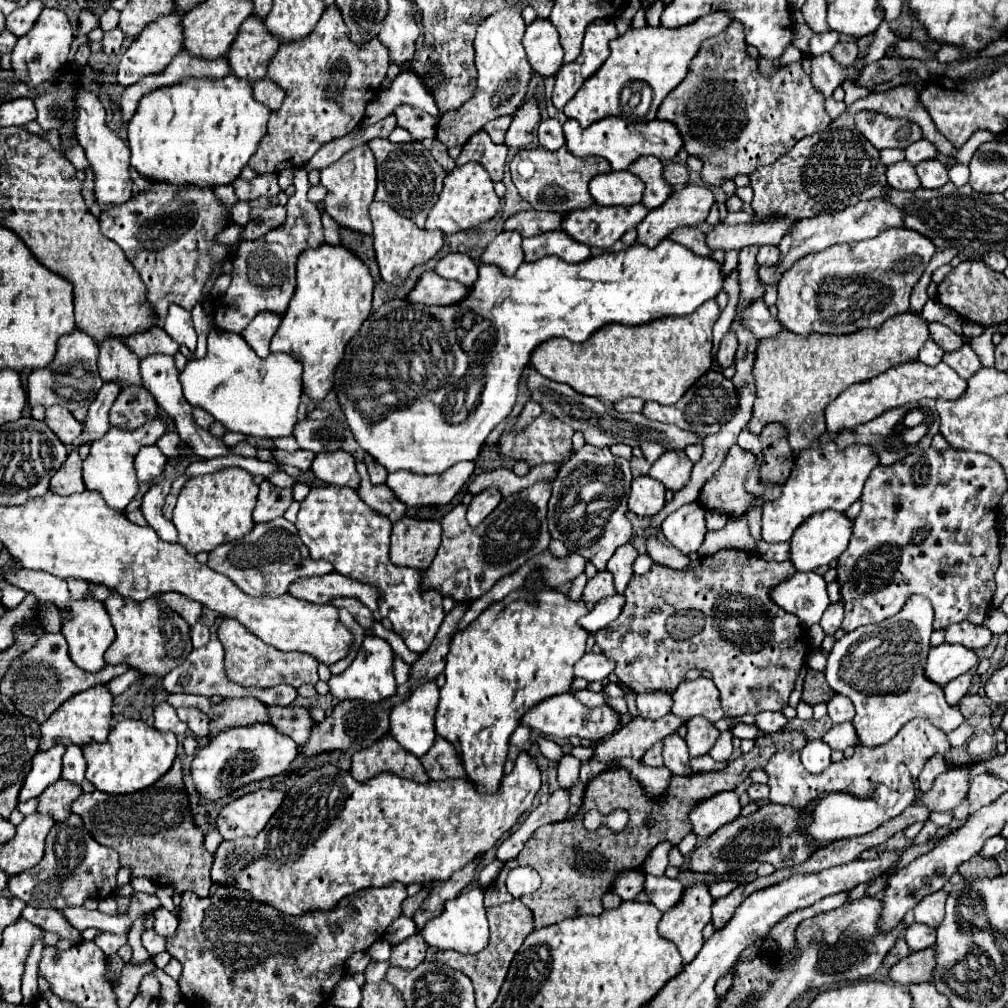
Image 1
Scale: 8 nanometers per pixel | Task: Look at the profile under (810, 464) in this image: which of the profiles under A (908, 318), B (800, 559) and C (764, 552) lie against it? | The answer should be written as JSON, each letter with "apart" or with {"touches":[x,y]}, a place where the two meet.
{"A":{"touches":[809,447]},"B":{"touches":[811,515]},"C":{"touches":[774,542]}}

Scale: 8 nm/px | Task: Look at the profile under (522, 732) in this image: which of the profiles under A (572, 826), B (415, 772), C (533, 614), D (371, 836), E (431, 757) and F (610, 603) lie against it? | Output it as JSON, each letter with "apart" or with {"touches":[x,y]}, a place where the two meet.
{"A":"apart","B":"apart","C":{"touches":[507,749]},"D":{"touches":[514,762]},"E":"apart","F":"apart"}

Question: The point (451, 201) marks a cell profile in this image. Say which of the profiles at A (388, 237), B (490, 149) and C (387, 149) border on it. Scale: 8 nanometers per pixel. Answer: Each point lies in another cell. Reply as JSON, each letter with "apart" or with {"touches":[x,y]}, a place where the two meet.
{"A":{"touches":[436,230]},"B":{"touches":[481,165]},"C":{"touches":[436,201]}}

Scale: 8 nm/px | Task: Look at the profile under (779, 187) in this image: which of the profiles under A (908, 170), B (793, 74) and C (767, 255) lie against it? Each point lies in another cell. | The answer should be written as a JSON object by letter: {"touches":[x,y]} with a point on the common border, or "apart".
{"A":{"touches":[885,176]},"B":{"touches":[790,149]},"C":"apart"}

